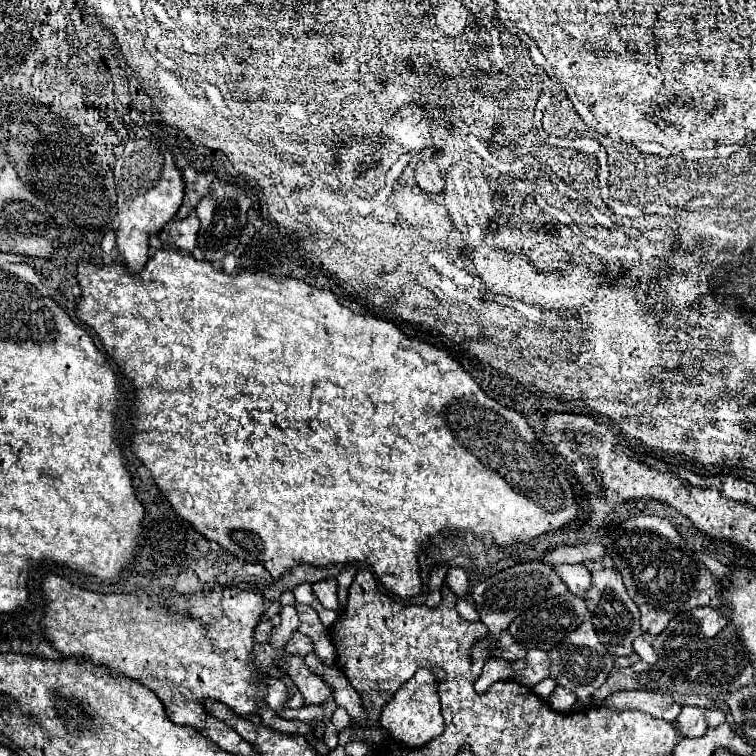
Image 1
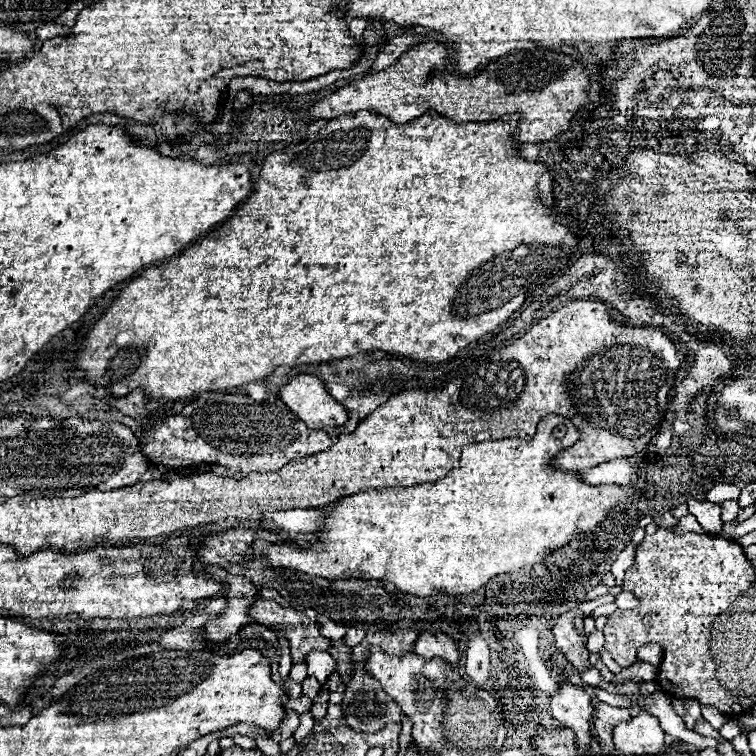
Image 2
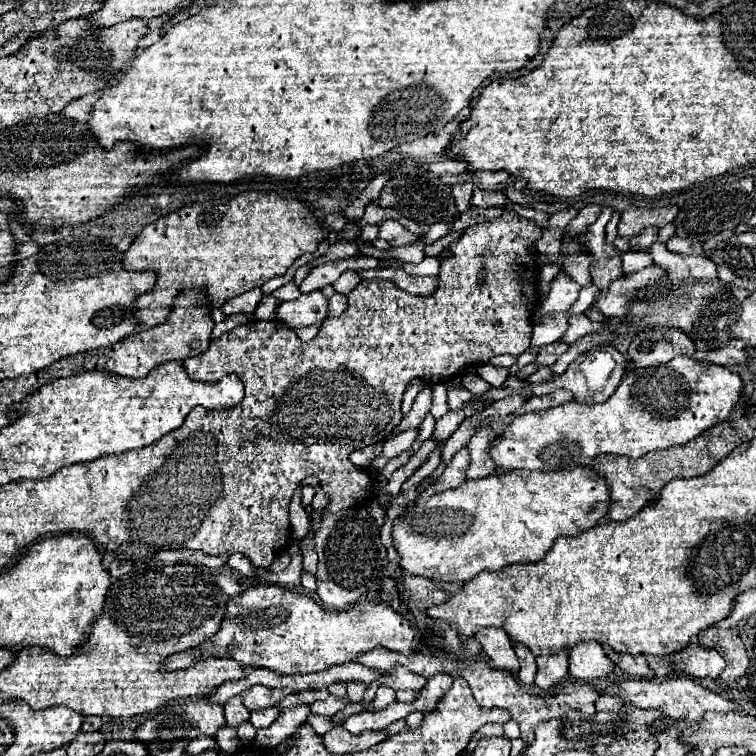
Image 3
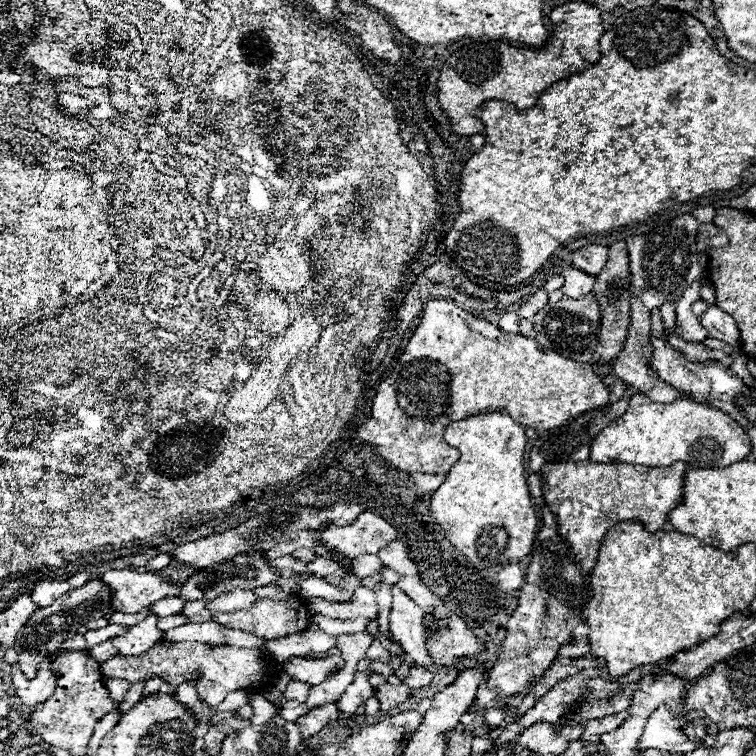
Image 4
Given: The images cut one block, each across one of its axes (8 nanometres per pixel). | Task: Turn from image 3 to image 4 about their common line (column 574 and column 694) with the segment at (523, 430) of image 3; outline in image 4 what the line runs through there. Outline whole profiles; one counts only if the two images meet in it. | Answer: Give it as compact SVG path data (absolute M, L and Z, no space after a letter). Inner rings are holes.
M634 394L626 414L610 422L608 428L596 436L590 448L590 460L628 462L648 468L664 468L676 462L686 462L696 468L718 468L746 460L750 452L750 436L722 410L698 404L688 398L678 398L670 404L658 404L644 394Z

